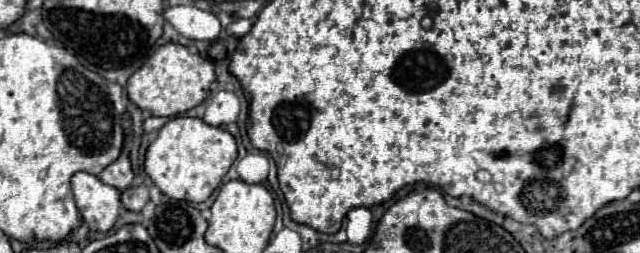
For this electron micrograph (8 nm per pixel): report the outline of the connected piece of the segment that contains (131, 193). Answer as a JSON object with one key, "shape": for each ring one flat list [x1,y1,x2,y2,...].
{"shape":[[146,185,128,187,128,189,122,193,122,205,124,205,128,211,140,213,142,207,144,207,148,201,150,201,150,193,148,193,148,187,146,187]]}

